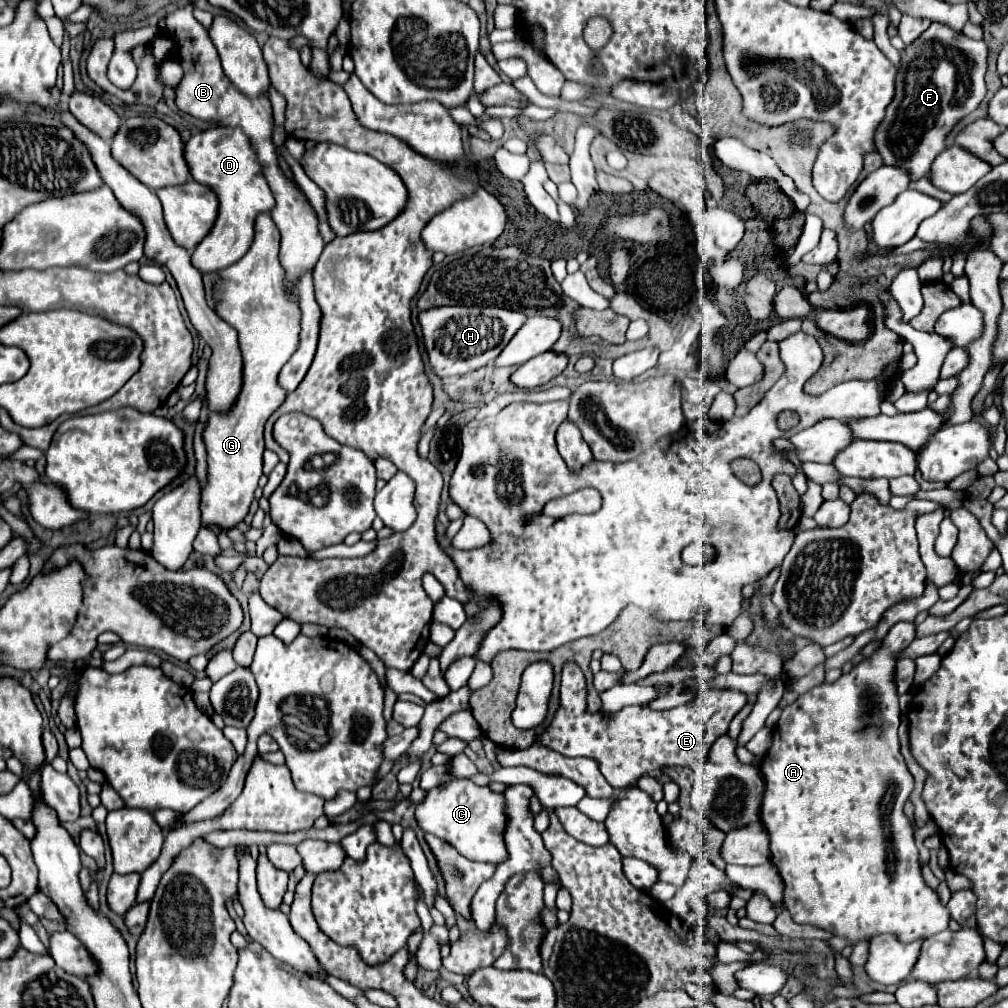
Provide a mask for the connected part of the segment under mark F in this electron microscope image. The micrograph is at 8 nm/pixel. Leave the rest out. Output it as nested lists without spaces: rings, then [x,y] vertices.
[[[932,23],[920,39],[908,45],[896,75],[896,97],[886,109],[886,119],[876,135],[876,149],[884,165],[908,167],[912,179],[926,175],[936,155],[946,149],[946,135],[962,117],[976,111],[986,97],[986,69],[986,43],[974,41],[942,23]]]

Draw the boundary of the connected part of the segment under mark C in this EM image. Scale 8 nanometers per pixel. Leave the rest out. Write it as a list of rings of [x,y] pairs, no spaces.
[[[454,779],[448,785],[426,791],[426,797],[416,807],[416,821],[422,831],[446,839],[468,859],[488,863],[506,861],[506,847],[502,839],[506,823],[504,799],[500,793],[494,793],[488,787],[478,787],[470,779]]]

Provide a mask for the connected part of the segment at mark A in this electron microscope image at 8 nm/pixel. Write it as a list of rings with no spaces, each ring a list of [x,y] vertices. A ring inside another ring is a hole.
[[[900,621],[888,631],[888,635],[882,641],[882,647],[872,657],[858,663],[848,675],[842,675],[832,685],[822,683],[822,685],[810,689],[808,693],[800,695],[792,705],[788,705],[782,711],[780,721],[772,735],[774,737],[772,747],[760,765],[760,771],[764,773],[764,781],[766,781],[766,791],[764,791],[764,799],[762,799],[762,823],[766,825],[766,829],[770,833],[772,863],[778,867],[778,873],[784,881],[784,899],[782,899],[784,907],[790,911],[790,915],[796,923],[808,923],[808,925],[822,927],[826,931],[832,931],[838,937],[848,937],[852,943],[858,943],[860,939],[868,939],[868,937],[874,937],[880,933],[898,935],[898,939],[908,943],[908,941],[914,941],[920,937],[932,937],[932,935],[948,929],[948,921],[950,921],[950,913],[938,901],[936,891],[926,887],[926,883],[922,879],[920,863],[918,863],[918,849],[914,845],[914,831],[902,811],[902,807],[914,787],[914,779],[912,779],[910,771],[906,769],[904,757],[900,755],[900,743],[898,743],[898,733],[896,733],[898,725],[900,725],[900,709],[898,709],[898,695],[896,695],[896,687],[894,687],[894,663],[896,663],[894,653],[906,649],[908,643],[912,643],[914,639],[916,639],[916,623]],[[886,793],[892,795],[892,811],[888,815],[884,815],[880,811],[880,803],[886,797]],[[888,851],[894,851],[894,865],[890,865]]]

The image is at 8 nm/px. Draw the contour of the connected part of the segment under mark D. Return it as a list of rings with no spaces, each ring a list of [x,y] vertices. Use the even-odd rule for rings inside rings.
[[[212,127],[194,135],[186,143],[186,161],[190,165],[192,179],[212,187],[220,199],[218,219],[208,239],[204,239],[192,255],[196,269],[216,273],[236,263],[248,251],[254,239],[254,219],[260,213],[270,213],[276,201],[262,173],[262,165],[258,163],[258,157],[250,145],[250,139],[240,131],[240,127]]]

